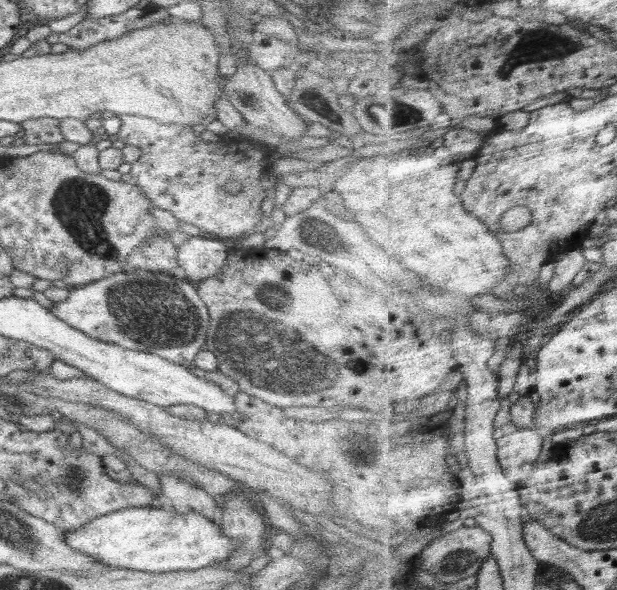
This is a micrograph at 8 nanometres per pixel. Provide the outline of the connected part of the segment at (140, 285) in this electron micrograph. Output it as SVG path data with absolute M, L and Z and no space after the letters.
M147 270L114 273L83 287L74 287L65 301L54 303L49 311L73 329L85 333L89 339L129 351L159 355L189 370L194 367L194 359L206 343L211 322L208 308L194 283L177 275Z

